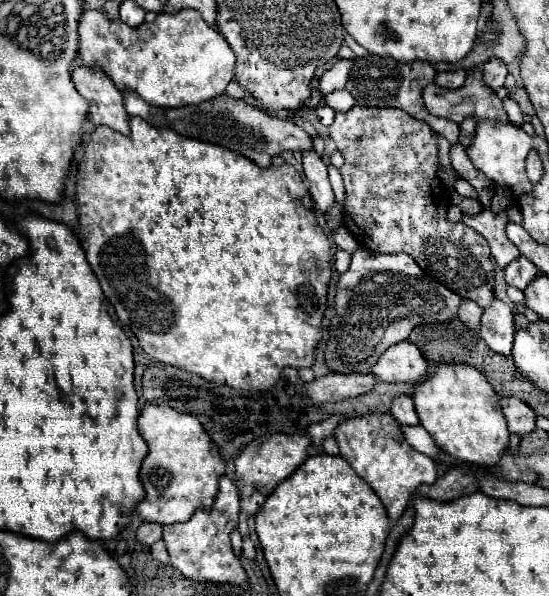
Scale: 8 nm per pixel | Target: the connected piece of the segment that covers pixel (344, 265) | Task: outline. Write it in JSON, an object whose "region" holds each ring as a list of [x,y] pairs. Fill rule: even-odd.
{"region":[[[338,249],[334,257],[336,257],[336,261],[334,261],[334,267],[336,267],[336,271],[338,271],[338,275],[342,275],[344,271],[348,271],[348,267],[350,267],[350,259],[352,259],[352,255],[350,255],[350,253],[346,253],[346,251],[342,251],[342,249]]]}

